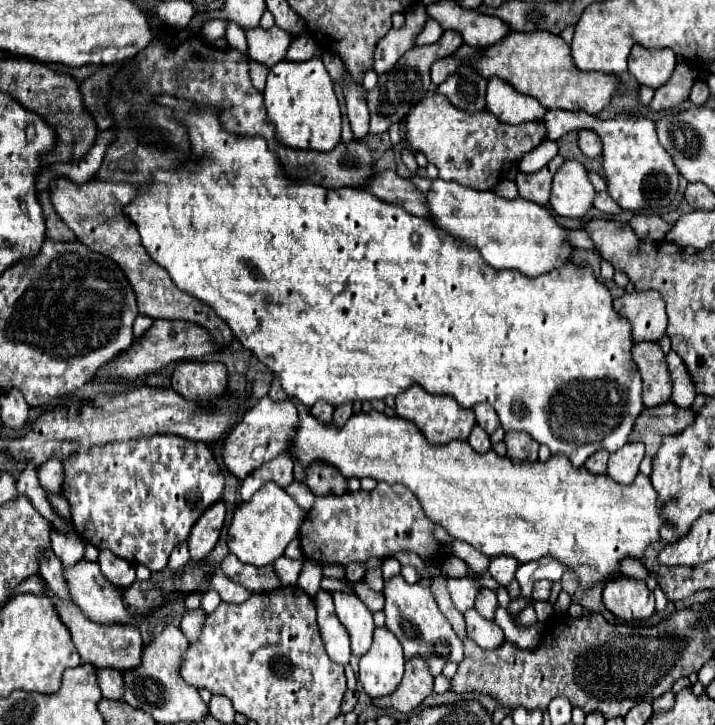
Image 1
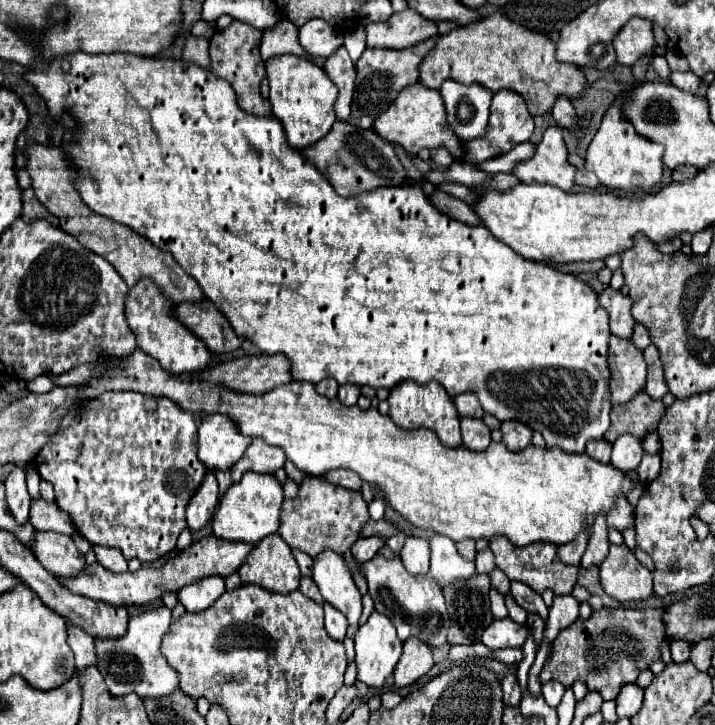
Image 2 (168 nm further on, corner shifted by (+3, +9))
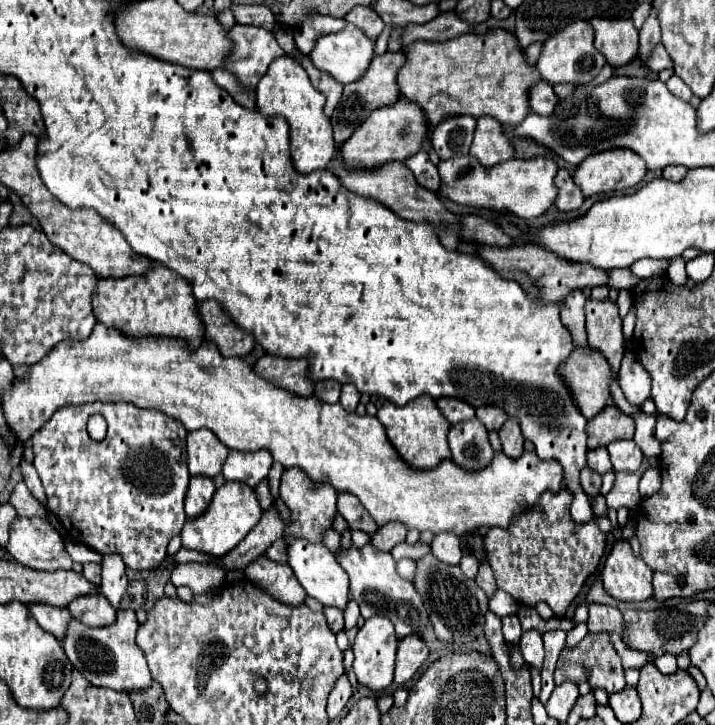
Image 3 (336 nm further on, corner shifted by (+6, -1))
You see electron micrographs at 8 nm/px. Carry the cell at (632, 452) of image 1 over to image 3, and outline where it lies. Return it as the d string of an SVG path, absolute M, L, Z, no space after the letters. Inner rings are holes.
M617 440L607 446L615 470L637 472L643 462L643 452L633 440Z

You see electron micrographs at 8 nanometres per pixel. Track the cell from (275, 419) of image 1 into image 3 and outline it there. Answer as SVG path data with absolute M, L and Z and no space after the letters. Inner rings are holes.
M195 430L189 432L187 436L187 466L191 476L209 476L213 478L215 474L221 472L223 458L227 450L219 448L219 438L211 434L211 430Z

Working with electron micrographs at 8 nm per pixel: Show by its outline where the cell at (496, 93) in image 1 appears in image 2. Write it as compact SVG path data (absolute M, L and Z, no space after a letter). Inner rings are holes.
M498 90L492 98L492 106L490 106L490 132L486 132L486 140L470 140L466 144L466 162L474 162L474 164L482 164L490 158L494 158L496 154L504 154L508 150L512 150L516 144L530 140L532 132L534 132L534 116L530 114L526 100L522 100L522 96L510 92L510 90Z

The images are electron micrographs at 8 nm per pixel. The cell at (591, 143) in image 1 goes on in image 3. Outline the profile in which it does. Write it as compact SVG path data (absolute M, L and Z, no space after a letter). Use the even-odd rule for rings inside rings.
M535 82L529 88L529 106L533 112L537 112L541 116L553 114L555 106L557 106L557 96L555 96L553 88L547 86L545 82Z

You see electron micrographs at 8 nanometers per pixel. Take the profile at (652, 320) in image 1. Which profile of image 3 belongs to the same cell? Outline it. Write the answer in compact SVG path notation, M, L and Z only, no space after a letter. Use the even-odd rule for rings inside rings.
M609 298L605 302L591 302L585 304L587 314L587 336L589 346L599 350L609 366L619 372L621 358L623 358L623 332L621 332L621 318L617 312L617 304Z

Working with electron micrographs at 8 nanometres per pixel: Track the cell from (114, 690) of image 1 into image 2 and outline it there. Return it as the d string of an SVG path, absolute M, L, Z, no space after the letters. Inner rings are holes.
M68 622L68 644L76 656L76 666L78 668L90 668L98 666L98 656L94 652L94 638L80 628L74 628Z

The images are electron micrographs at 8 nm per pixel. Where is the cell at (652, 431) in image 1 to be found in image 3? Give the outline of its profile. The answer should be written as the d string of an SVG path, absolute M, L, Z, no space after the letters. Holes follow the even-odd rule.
M609 404L595 418L591 418L587 422L585 432L589 436L587 446L589 446L589 450L593 450L593 448L599 448L599 446L607 446L615 440L633 438L635 420L631 416L623 414L617 406Z

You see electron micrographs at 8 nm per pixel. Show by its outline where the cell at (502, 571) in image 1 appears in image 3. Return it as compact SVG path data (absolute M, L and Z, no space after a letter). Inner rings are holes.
M467 554L467 556L463 556L463 558L461 558L459 568L463 570L463 574L465 574L465 576L475 578L475 576L477 576L477 570L479 570L479 564L475 562L475 558L473 558L471 554Z

